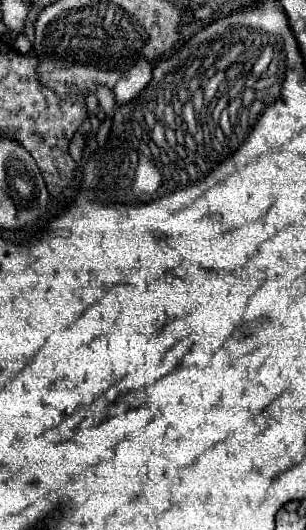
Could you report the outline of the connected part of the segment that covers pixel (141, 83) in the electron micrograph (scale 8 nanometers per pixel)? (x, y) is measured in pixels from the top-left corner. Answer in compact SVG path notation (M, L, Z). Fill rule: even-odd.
M141 59L117 81L113 91L119 105L131 101L133 97L137 97L137 93L141 93L141 89L145 89L145 85L151 81L151 69L153 65L147 59Z

